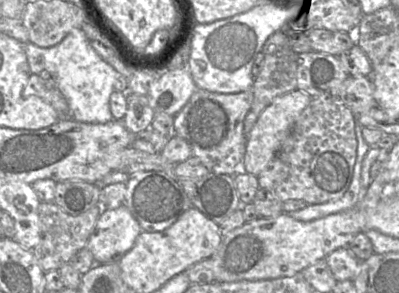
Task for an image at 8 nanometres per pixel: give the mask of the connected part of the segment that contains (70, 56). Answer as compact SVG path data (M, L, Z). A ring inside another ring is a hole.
M73 28L61 42L51 47L42 48L27 42L24 44L24 51L32 74L39 74L46 70L54 78L56 88L67 101L70 118L87 123L107 123L114 119L110 111L109 100L114 91L116 70L94 50L81 28Z

